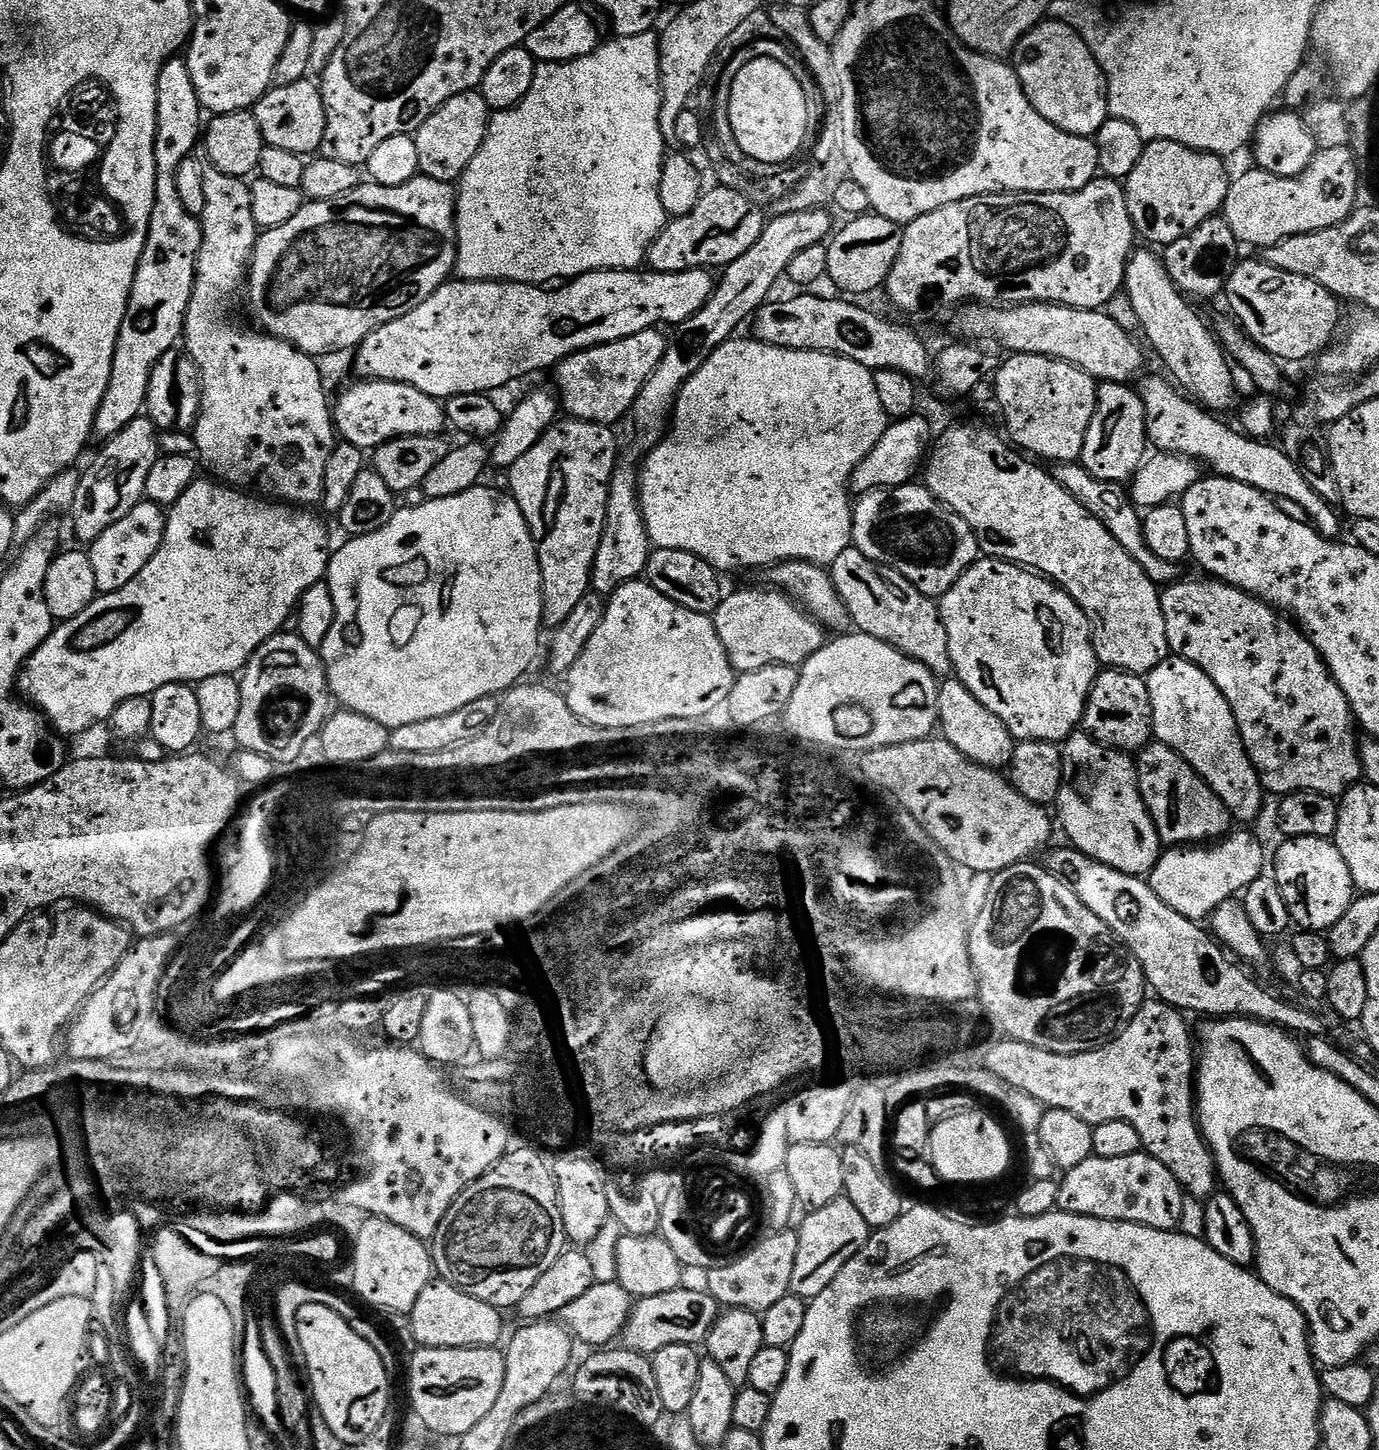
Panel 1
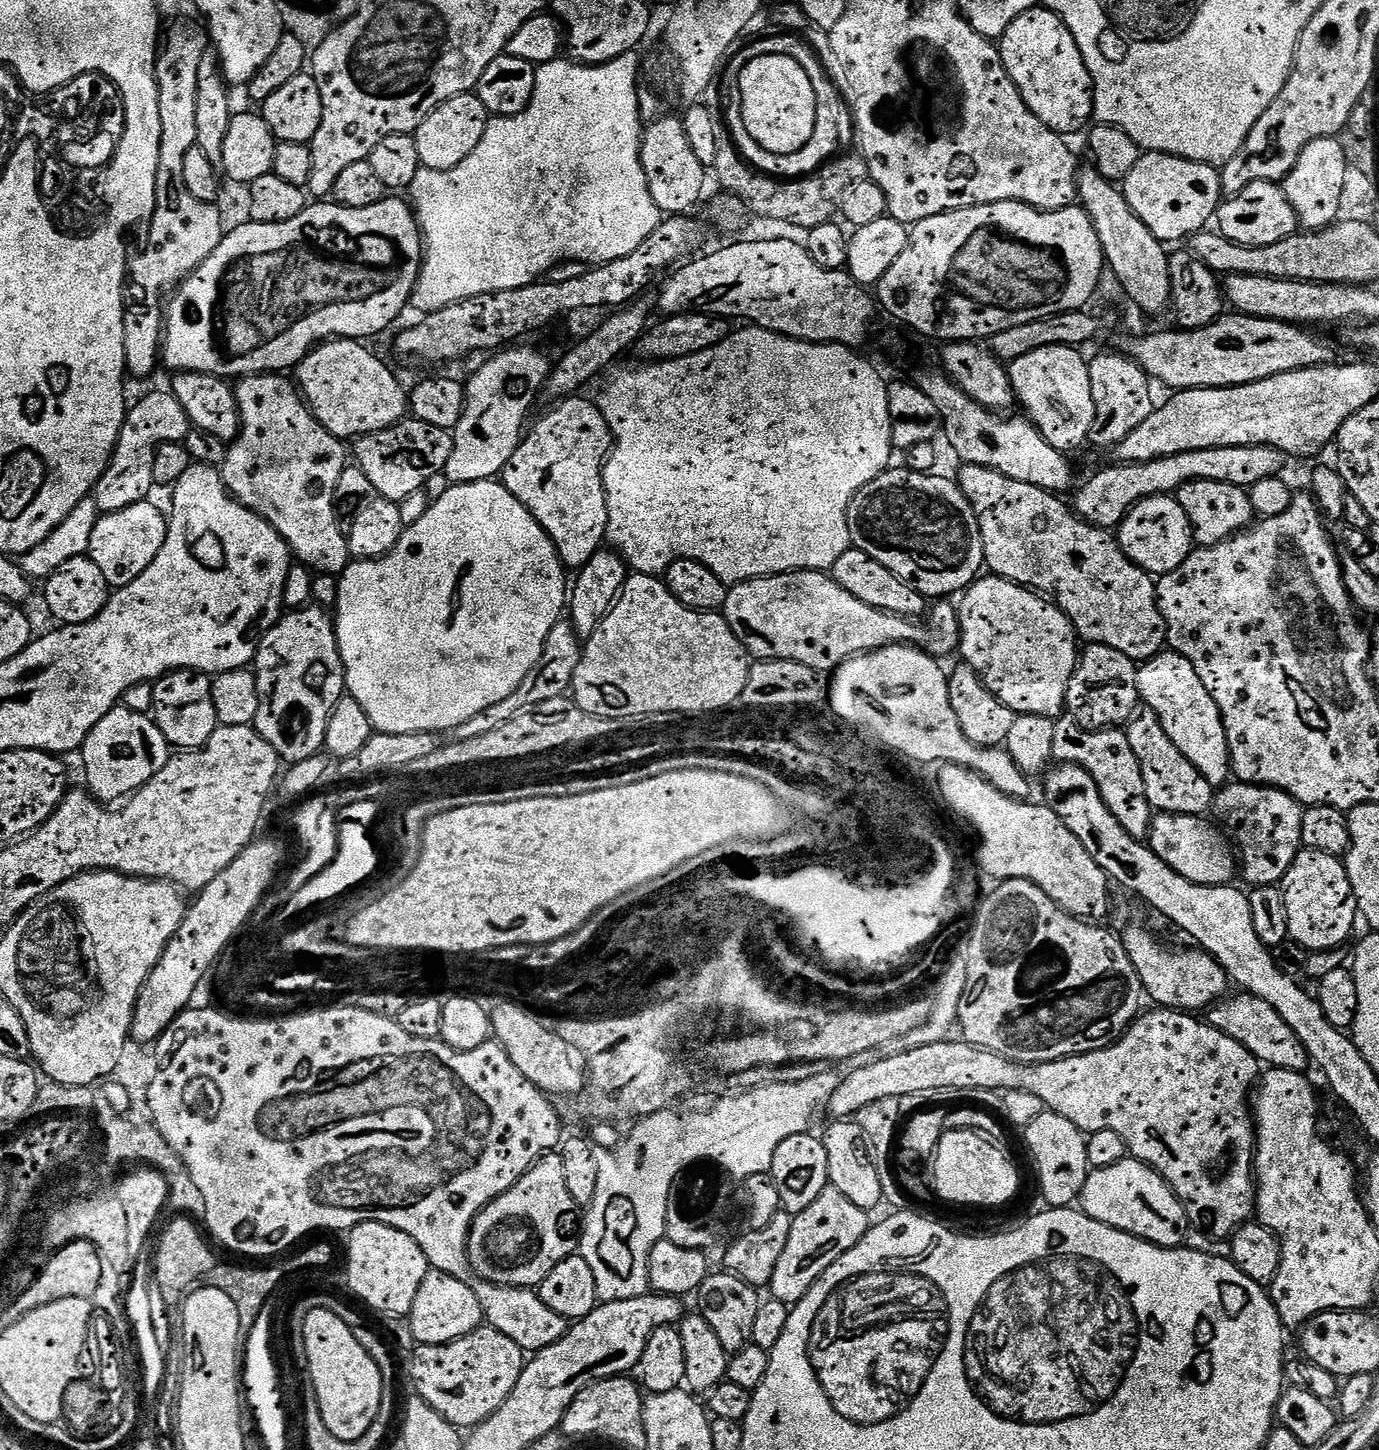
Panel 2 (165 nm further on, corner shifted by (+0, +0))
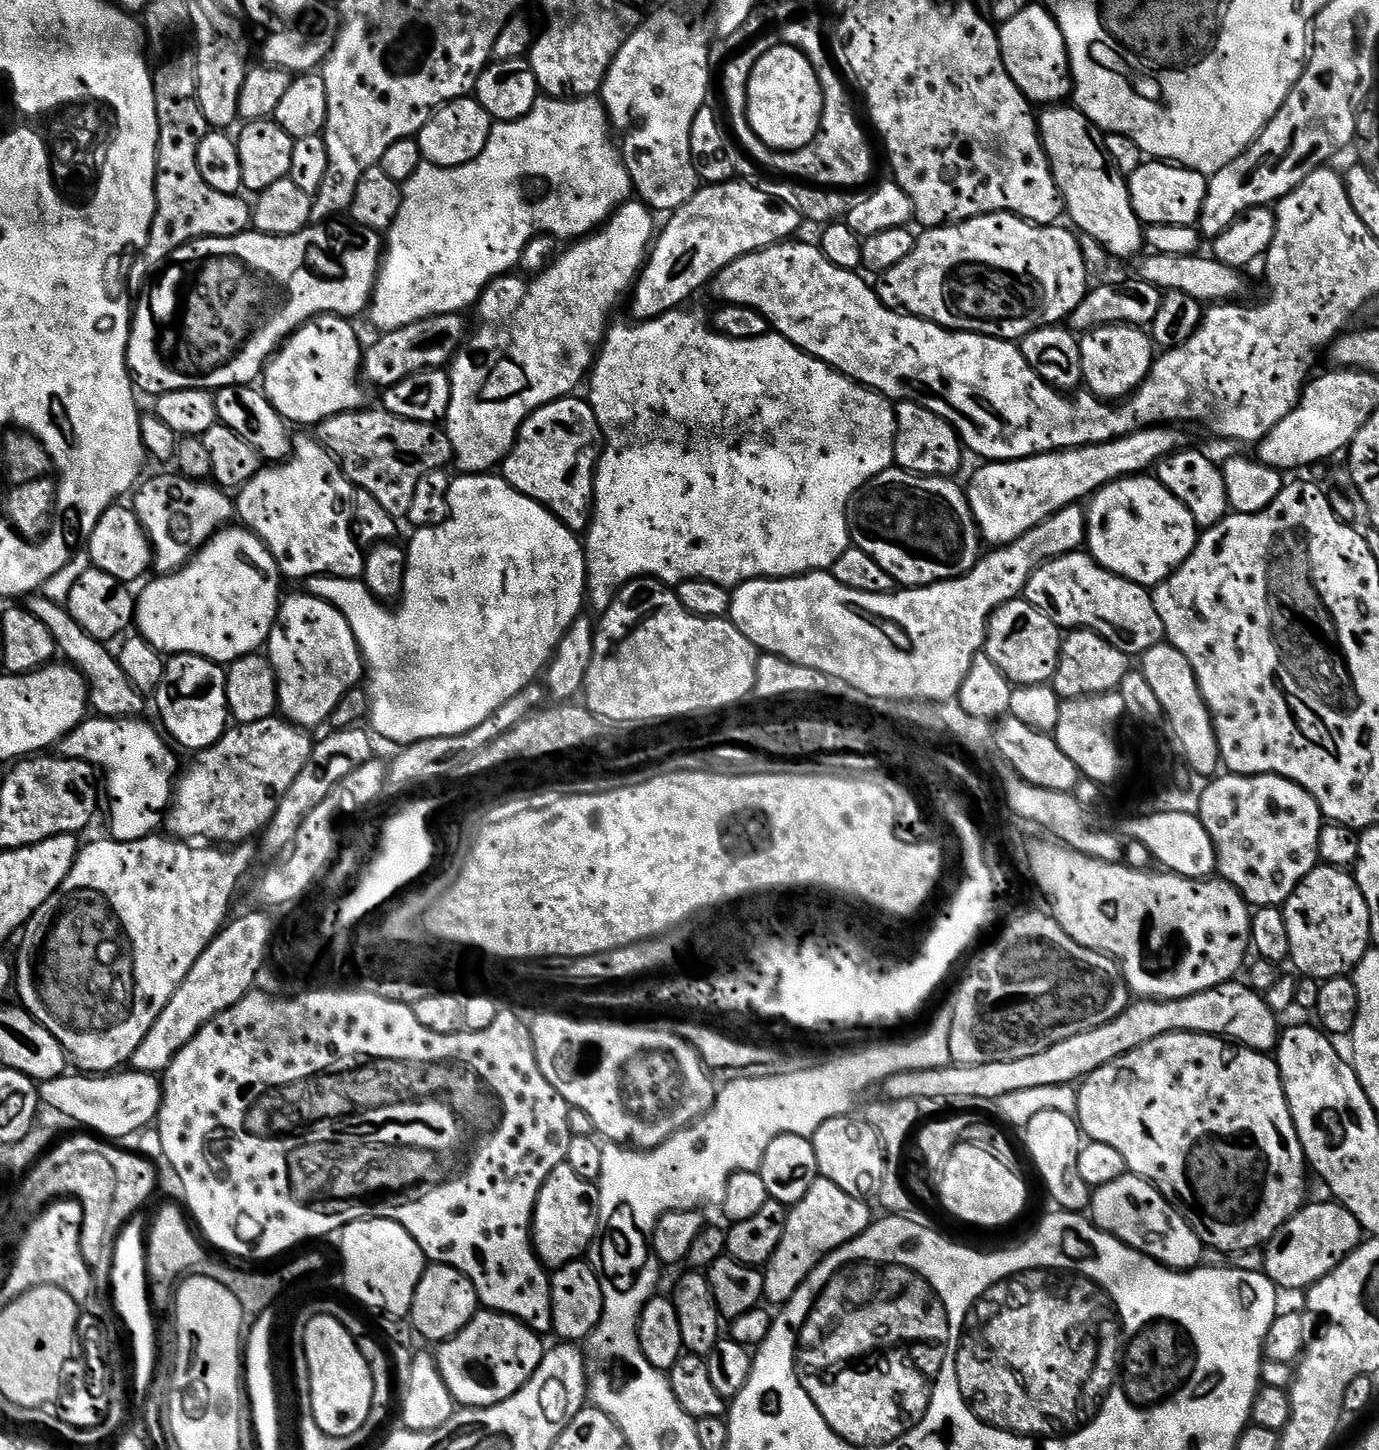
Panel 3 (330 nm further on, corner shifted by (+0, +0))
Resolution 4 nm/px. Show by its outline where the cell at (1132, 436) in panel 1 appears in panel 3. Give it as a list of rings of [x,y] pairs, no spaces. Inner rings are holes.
[[[1107,324],[1079,337],[1080,375],[1087,391],[1105,402],[1120,402],[1132,395],[1148,377],[1154,359],[1154,341],[1143,327],[1130,324]]]

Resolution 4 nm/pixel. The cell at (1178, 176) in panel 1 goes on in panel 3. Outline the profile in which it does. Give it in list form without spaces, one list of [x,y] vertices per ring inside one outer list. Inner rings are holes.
[[[1149,159],[1134,174],[1127,176],[1130,202],[1141,224],[1165,224],[1166,226],[1195,225],[1202,214],[1202,202],[1206,198],[1209,177],[1163,160]]]

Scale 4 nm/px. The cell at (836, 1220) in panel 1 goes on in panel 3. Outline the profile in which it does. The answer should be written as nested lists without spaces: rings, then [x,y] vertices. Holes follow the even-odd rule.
[[[823,1178],[816,1180],[814,1186],[806,1190],[806,1198],[789,1207],[786,1234],[782,1234],[782,1242],[778,1242],[774,1258],[770,1258],[763,1269],[764,1300],[769,1305],[783,1306],[831,1252],[861,1236],[874,1222],[868,1204],[867,1199],[846,1194],[846,1190],[838,1190],[834,1182]]]

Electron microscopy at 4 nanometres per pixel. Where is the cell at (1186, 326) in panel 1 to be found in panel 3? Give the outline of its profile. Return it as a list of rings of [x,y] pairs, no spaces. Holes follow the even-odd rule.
[[[1064,102],[1048,106],[1038,116],[1040,141],[1052,167],[1054,182],[1064,197],[1067,219],[1073,220],[1071,223],[1077,233],[1085,232],[1095,238],[1108,251],[1109,257],[1135,257],[1145,247],[1145,225],[1134,214],[1128,181],[1108,159],[1100,129],[1079,108],[1068,106]]]

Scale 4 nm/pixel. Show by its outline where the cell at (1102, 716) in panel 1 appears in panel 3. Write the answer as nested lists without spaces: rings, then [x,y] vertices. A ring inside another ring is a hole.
[[[1088,628],[1069,631],[1060,641],[1060,657],[1056,673],[1052,675],[1051,686],[1061,701],[1074,700],[1079,696],[1101,696],[1104,692],[1117,691],[1130,671],[1130,657],[1127,652],[1118,650],[1106,638]]]

